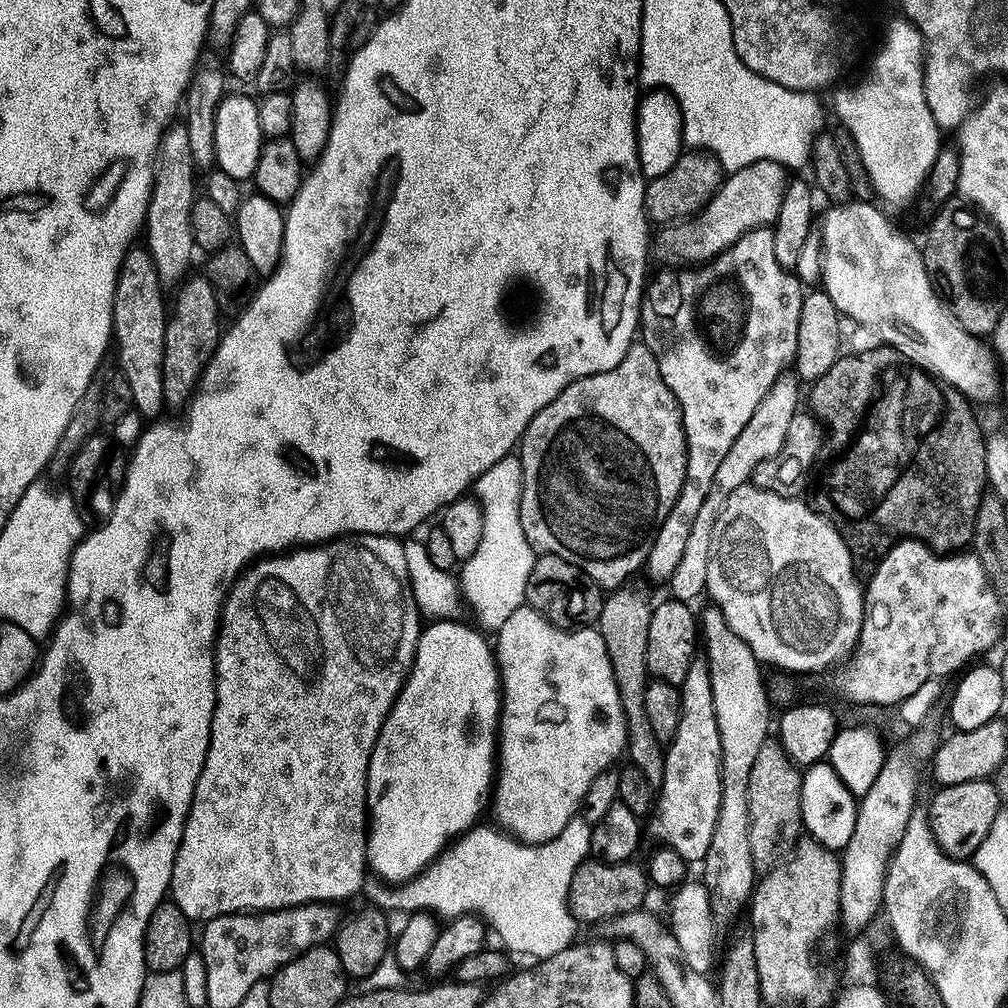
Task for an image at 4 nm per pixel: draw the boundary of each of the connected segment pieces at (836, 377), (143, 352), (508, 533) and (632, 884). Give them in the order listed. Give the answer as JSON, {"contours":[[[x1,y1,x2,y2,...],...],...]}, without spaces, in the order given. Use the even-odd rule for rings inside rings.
{"contours":[[[879,346,865,352,853,351,849,355,841,355,826,374,810,384,806,392,806,404,809,404,807,407,811,415,819,418,826,426,834,426,834,434,842,436,850,434,854,424,858,422,858,416,870,396,874,374,878,374,880,368,894,358,894,348]],[[147,247,129,248,124,255,120,277,114,290,112,334,116,360,120,363,119,375,123,376,126,386,130,386,132,408,144,418,159,417,163,413,160,411,165,411,166,408,162,386,162,354,169,313,166,311,166,304,164,308,163,290,165,291,161,278,156,273]],[[509,454,494,462,494,466,474,482,474,496,484,515,481,541,463,561,458,572,458,587,467,607,469,604,476,615,475,623,484,630,499,630,514,610,526,604,526,582,537,553,530,546,520,521,520,482,523,478,524,468,519,455]],[[588,858,574,870,568,894,569,913,581,925,599,926,603,920,630,914,645,907,650,881,647,871,636,862,626,864,603,864,595,858]]]}

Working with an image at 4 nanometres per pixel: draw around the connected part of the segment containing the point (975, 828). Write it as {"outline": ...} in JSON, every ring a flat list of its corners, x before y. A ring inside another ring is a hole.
{"outline":[[987,778,941,787,938,791,940,793,932,800,932,832,940,843,940,849,956,860,968,860,974,856,982,840,991,832,995,816,1002,809,1000,792,992,782],[956,820,960,820,960,824,956,824]]}

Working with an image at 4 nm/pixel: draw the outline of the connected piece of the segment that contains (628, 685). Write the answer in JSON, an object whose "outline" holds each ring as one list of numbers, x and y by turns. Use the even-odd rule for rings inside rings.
{"outline":[[621,586,613,588,605,595,602,614,598,621,598,631,602,642,606,642,606,654,614,670,614,682,618,686,618,698,626,718,628,731,627,759,645,775,646,782,653,790,659,790,664,777,665,745,654,738,654,729,650,727,650,718,646,718,644,698,650,679,646,662,646,638,650,638,650,618,654,600,651,600,640,588]]}

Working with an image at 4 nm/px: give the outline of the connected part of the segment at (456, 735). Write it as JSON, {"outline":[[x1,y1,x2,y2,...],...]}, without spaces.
{"outline":[[436,618,433,621,429,628,427,625,420,633,416,643,416,657,412,663,412,671,408,673,404,689,400,691,399,698,388,712,388,717,384,719,384,725,376,739,368,767,368,819,370,823,366,829,368,834,367,867,371,871,373,868,378,874,376,876,388,886,403,885,405,882,415,879,454,840,468,832,479,821,476,819,479,818,480,811,486,808,486,801,494,788,494,769,498,764,498,725,500,723,502,689,493,649,490,647,489,641,488,644,484,641,485,633,477,630,471,623,469,623,470,625,459,624,459,619,456,618]]}

